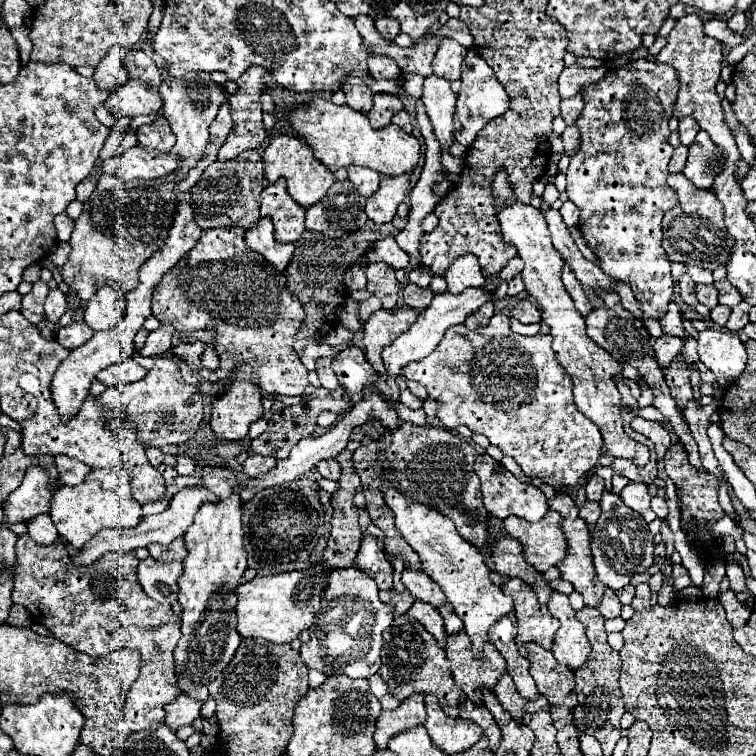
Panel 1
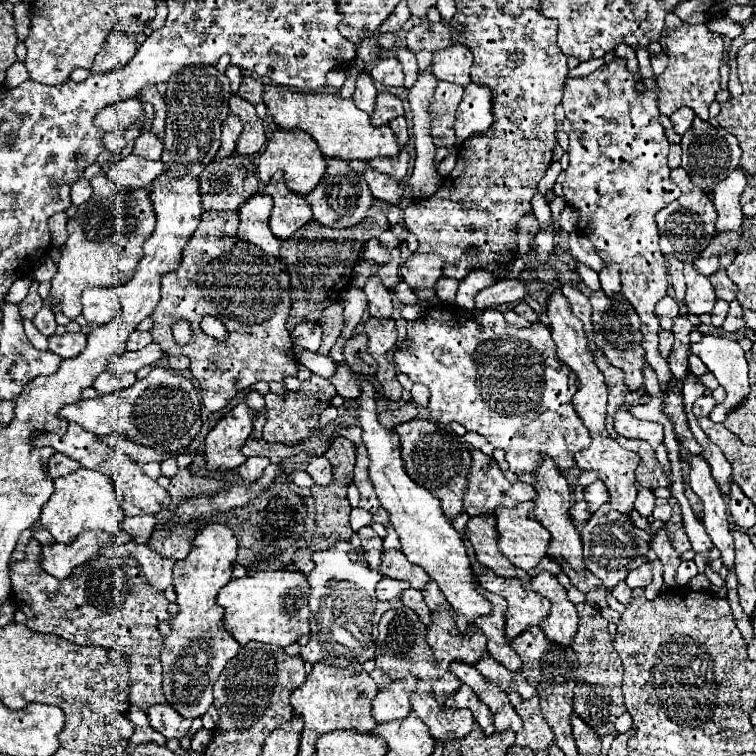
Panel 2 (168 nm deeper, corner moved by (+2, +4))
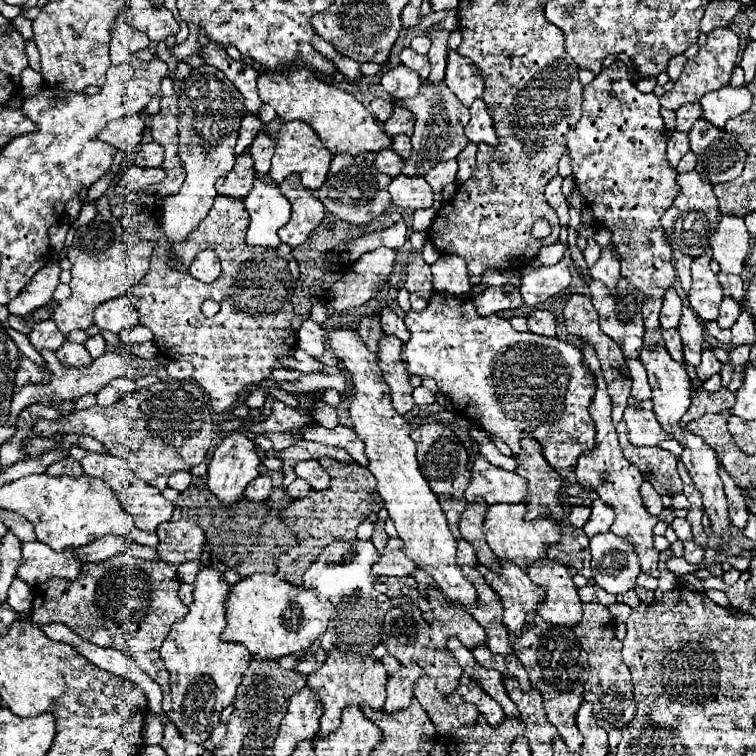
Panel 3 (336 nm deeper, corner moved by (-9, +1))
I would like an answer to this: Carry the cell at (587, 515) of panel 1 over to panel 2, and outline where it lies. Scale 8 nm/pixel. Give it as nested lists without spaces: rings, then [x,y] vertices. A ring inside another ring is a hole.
[[[585,500],[575,502],[575,504],[571,506],[569,514],[571,514],[571,518],[575,520],[575,524],[583,524],[583,522],[587,522],[587,520],[591,518],[591,514],[589,514],[589,510],[587,510],[587,502],[585,502]]]

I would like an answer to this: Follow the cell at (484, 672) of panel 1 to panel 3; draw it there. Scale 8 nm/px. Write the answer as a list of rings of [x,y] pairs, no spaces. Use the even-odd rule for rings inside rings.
[[[428,587],[428,603],[434,615],[434,621],[430,625],[430,639],[436,649],[444,651],[448,637],[458,637],[468,649],[486,641],[486,631],[482,629],[482,625],[474,621],[468,611],[446,601],[438,589]]]

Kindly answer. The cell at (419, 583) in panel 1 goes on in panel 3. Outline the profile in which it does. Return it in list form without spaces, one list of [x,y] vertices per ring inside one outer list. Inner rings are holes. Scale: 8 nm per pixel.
[[[392,537],[380,555],[380,561],[372,567],[372,579],[376,581],[378,577],[402,577],[410,575],[414,569],[416,565],[404,555],[404,543],[398,537]]]

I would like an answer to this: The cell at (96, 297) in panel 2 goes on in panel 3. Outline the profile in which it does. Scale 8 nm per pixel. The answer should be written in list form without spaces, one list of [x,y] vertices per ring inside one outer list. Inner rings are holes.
[[[128,295],[110,299],[102,305],[98,305],[94,311],[94,321],[100,329],[112,331],[112,333],[120,333],[124,329],[140,325],[140,317]]]

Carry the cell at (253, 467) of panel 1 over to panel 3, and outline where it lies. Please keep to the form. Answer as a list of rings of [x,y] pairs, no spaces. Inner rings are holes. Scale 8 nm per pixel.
[[[258,475],[258,477],[246,487],[244,495],[246,495],[246,499],[260,503],[260,501],[266,501],[266,499],[268,499],[270,491],[272,491],[272,479],[266,477],[266,475]]]

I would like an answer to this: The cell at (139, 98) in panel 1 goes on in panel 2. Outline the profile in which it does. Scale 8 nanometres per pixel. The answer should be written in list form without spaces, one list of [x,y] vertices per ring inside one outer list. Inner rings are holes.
[[[129,98],[125,102],[115,102],[113,106],[105,106],[97,112],[95,124],[105,132],[123,132],[127,126],[135,124],[145,114],[143,102],[139,98]]]

